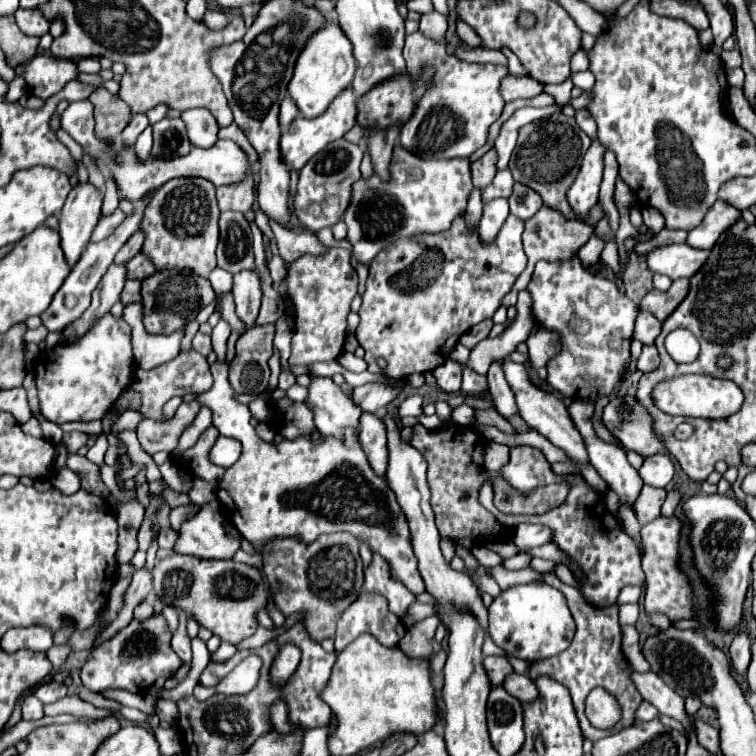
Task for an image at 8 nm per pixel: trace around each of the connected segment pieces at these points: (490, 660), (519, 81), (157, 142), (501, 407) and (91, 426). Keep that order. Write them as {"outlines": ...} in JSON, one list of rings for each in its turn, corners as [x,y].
{"outlines":[[[[483,657],[483,667],[485,667],[487,677],[489,677],[489,683],[493,687],[495,685],[501,685],[503,683],[503,677],[507,673],[513,673],[513,667],[507,661],[507,657]]],[[[507,73],[507,77],[501,81],[501,97],[505,101],[513,101],[513,99],[519,99],[519,97],[533,97],[533,95],[539,95],[543,91],[543,85],[539,85],[535,79],[531,77],[525,77],[525,75],[513,75],[513,73]]],[[[163,119],[163,121],[153,125],[151,157],[173,159],[173,157],[187,155],[189,151],[191,151],[191,143],[187,141],[183,121],[179,121],[179,119]]],[[[497,361],[491,363],[487,379],[489,379],[489,393],[491,393],[491,401],[495,405],[495,411],[503,419],[511,419],[517,413],[517,405],[515,405],[515,399],[513,399],[511,387],[507,385],[507,381],[503,377],[501,363],[497,363]]],[[[92,420],[89,422],[71,422],[61,424],[60,427],[65,433],[77,430],[87,434],[100,435],[102,433],[101,420]]]]}

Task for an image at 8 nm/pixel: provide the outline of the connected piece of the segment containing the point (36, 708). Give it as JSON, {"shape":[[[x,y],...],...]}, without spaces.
{"shape":[[[35,695],[27,697],[23,703],[23,719],[25,721],[37,721],[41,717],[43,717],[43,703]]]}

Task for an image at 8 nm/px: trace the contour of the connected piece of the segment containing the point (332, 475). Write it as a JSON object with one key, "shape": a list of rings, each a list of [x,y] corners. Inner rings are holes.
{"shape":[[[221,317],[211,333],[211,345],[217,355],[217,361],[209,365],[213,387],[197,397],[201,405],[213,411],[213,425],[219,433],[239,439],[243,445],[239,461],[225,471],[225,477],[217,487],[225,519],[231,519],[251,543],[261,543],[277,535],[301,535],[301,541],[307,543],[323,533],[355,533],[359,541],[369,543],[373,553],[391,561],[391,573],[395,573],[407,589],[415,595],[423,593],[425,585],[417,571],[409,525],[387,479],[371,469],[363,449],[355,445],[351,433],[347,433],[347,441],[335,441],[333,437],[323,437],[321,443],[301,437],[295,441],[281,441],[279,445],[261,441],[249,423],[251,411],[237,401],[237,393],[227,379],[229,367],[225,363],[225,351],[229,335],[231,327]]]}

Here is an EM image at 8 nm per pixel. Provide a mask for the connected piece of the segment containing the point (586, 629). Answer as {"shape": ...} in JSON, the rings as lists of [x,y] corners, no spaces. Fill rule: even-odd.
{"shape":[[[485,567],[485,573],[489,577],[495,577],[495,581],[499,583],[501,589],[509,589],[513,585],[519,585],[519,583],[533,583],[533,581],[545,581],[549,585],[555,585],[555,589],[563,591],[563,595],[567,597],[567,603],[569,603],[569,609],[571,609],[571,615],[577,623],[577,633],[573,637],[573,643],[559,655],[555,657],[549,657],[547,661],[535,661],[529,669],[529,675],[531,677],[539,677],[539,675],[547,675],[559,683],[563,683],[571,697],[573,697],[573,705],[575,705],[575,711],[577,711],[577,719],[581,723],[581,729],[583,729],[583,735],[591,741],[597,741],[601,739],[603,735],[609,735],[609,733],[615,733],[619,729],[625,729],[627,725],[633,725],[633,715],[635,715],[635,709],[639,707],[639,703],[643,701],[639,697],[639,693],[635,693],[635,687],[631,685],[631,681],[627,681],[627,673],[623,673],[623,669],[619,669],[619,649],[621,649],[621,625],[619,625],[619,619],[617,619],[617,605],[611,605],[611,607],[593,607],[585,601],[585,597],[571,585],[565,585],[563,581],[557,579],[555,573],[539,573],[531,567],[527,569],[521,569],[521,571],[509,571],[505,567]],[[595,687],[605,687],[621,705],[621,719],[611,727],[611,729],[595,729],[591,727],[589,719],[585,717],[585,697],[591,689]]]}

